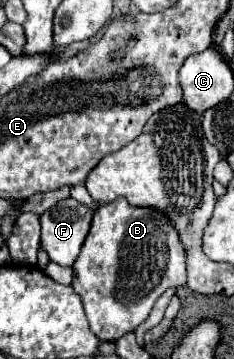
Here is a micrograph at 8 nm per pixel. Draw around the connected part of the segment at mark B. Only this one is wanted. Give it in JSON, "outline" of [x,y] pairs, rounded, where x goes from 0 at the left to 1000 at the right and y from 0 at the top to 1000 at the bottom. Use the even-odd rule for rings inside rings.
{"outline":[[[496,554],[479,565],[427,571],[402,593],[385,649],[350,682],[350,699],[316,733],[316,783],[308,799],[359,844],[368,883],[385,894],[393,928],[427,950],[504,950],[521,933],[573,922],[650,866],[675,827],[726,805],[795,788],[795,738],[778,677],[752,655],[752,638],[718,610],[658,582],[564,577],[538,554]]]}

